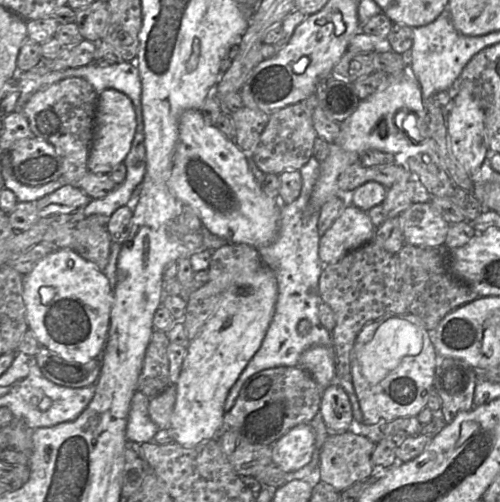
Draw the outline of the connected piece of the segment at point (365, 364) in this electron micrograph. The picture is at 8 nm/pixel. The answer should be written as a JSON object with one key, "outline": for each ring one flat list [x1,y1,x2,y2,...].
{"outline":[[409,312,404,315,387,314,365,324,350,354,350,380,363,414,363,423,372,425,417,416,434,391,434,374,439,357,431,331]]}

